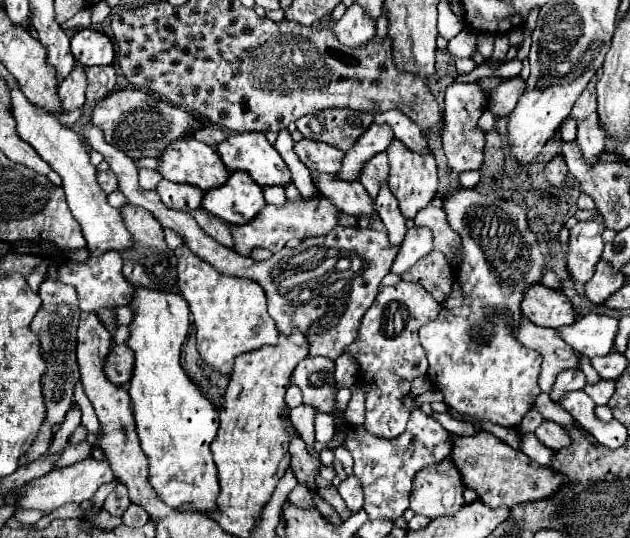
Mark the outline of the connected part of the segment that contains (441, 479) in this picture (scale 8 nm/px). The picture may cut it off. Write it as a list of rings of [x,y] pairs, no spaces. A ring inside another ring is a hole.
[[[446,459],[416,473],[410,493],[410,509],[414,513],[436,519],[464,507],[464,483],[452,463],[454,461]]]

